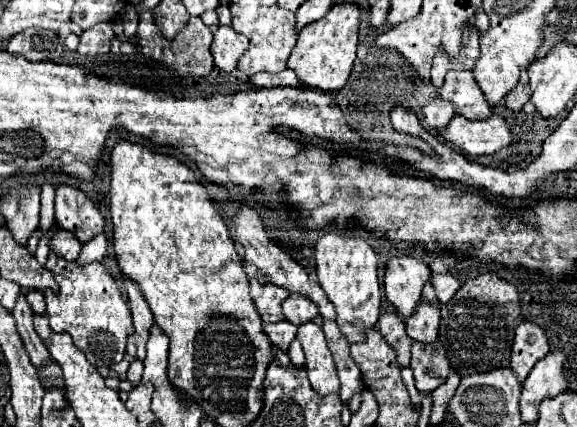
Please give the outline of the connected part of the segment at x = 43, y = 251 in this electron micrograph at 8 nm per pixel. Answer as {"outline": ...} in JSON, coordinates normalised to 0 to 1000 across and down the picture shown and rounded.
{"outline":[[[95,522],[95,527],[68,562],[61,602],[73,625],[78,625],[87,588],[87,581],[83,576],[85,564],[88,562],[92,546],[97,546],[102,536],[102,529],[99,527],[99,522]]]}

